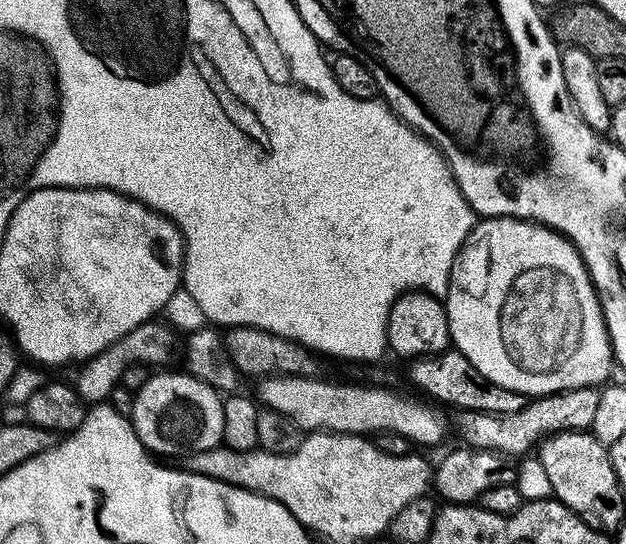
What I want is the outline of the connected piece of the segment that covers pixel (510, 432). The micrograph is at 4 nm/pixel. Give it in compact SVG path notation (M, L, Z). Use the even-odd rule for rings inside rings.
M572 388L566 392L550 392L547 396L530 399L523 410L515 414L487 414L486 412L461 412L457 424L461 427L461 436L471 448L486 448L502 452L514 458L524 457L538 447L539 441L546 434L554 432L583 432L592 429L595 413L599 407L599 391L597 388Z

